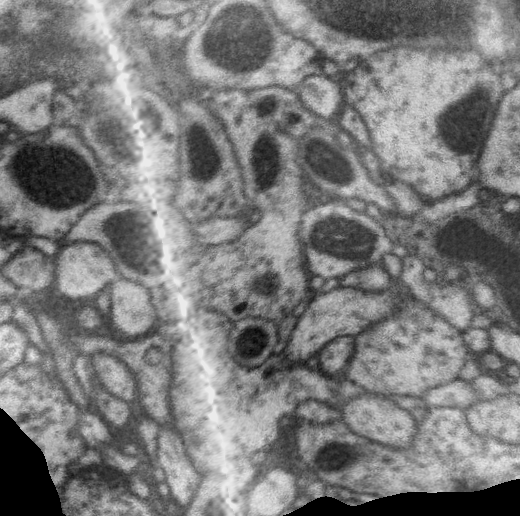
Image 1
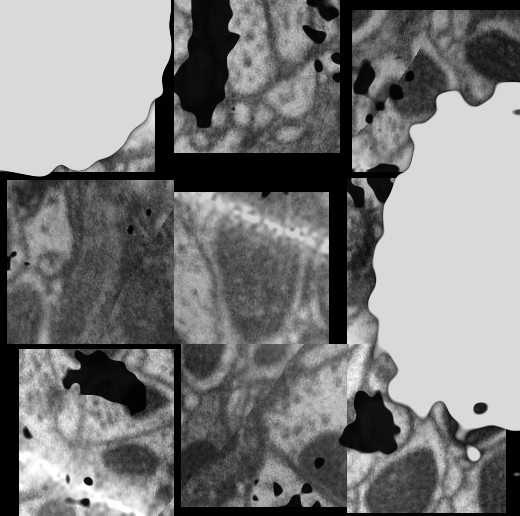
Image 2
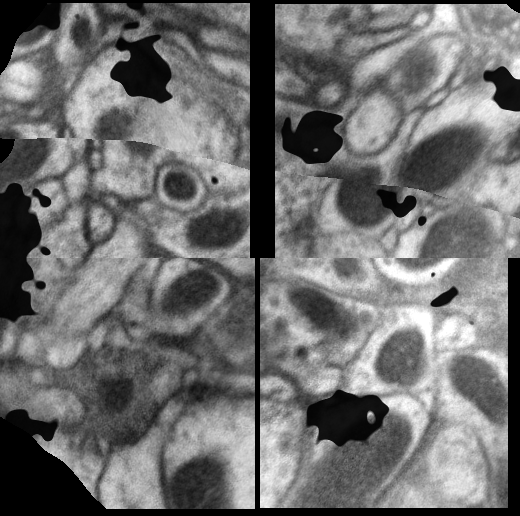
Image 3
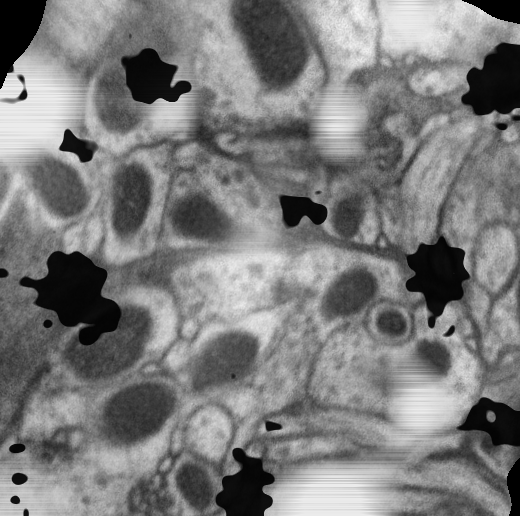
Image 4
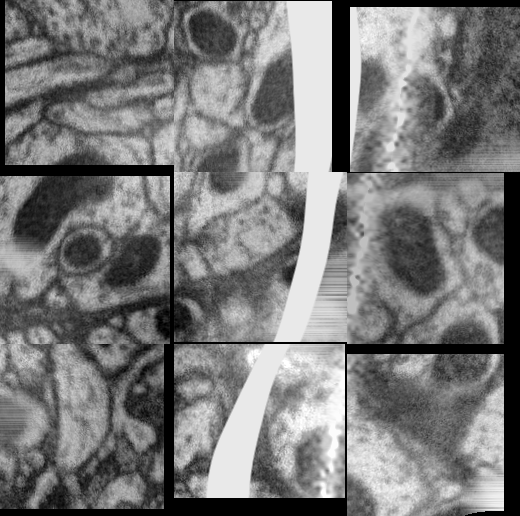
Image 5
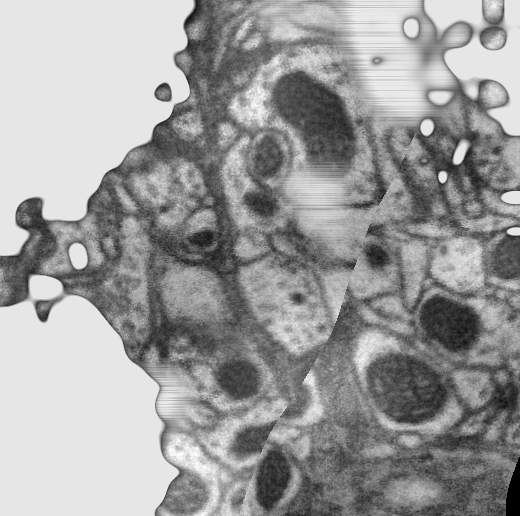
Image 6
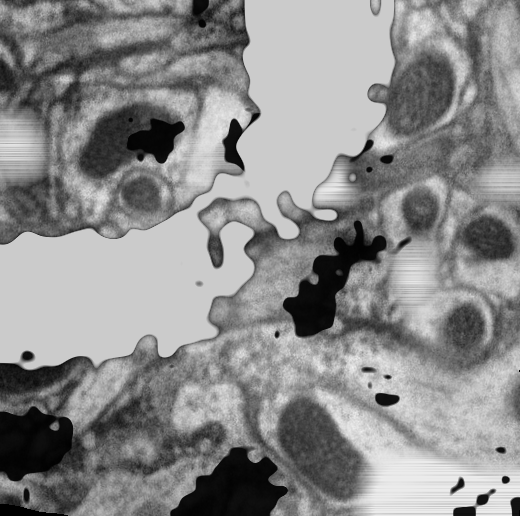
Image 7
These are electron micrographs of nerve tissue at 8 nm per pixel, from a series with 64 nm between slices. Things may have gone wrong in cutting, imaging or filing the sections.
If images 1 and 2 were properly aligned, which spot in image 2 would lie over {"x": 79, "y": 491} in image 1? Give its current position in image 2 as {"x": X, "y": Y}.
{"x": 355, "y": 218}

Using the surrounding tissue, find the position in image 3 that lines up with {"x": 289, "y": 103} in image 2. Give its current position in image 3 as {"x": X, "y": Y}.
{"x": 55, "y": 348}

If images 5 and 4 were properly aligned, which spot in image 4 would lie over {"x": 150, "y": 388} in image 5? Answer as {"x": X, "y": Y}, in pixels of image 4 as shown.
{"x": 376, "y": 161}

